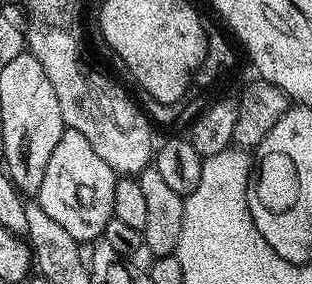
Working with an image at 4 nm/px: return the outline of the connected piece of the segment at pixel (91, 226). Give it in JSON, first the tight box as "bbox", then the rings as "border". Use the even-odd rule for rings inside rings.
{"bbox":[36,128,118,242],"border":[[[67,128],[60,142],[56,142],[56,150],[52,150],[52,158],[48,158],[48,170],[44,170],[44,182],[40,182],[36,200],[48,218],[60,222],[74,240],[94,242],[101,237],[104,226],[113,217],[118,179],[112,166],[92,150],[92,142],[88,142],[80,130]]]}

